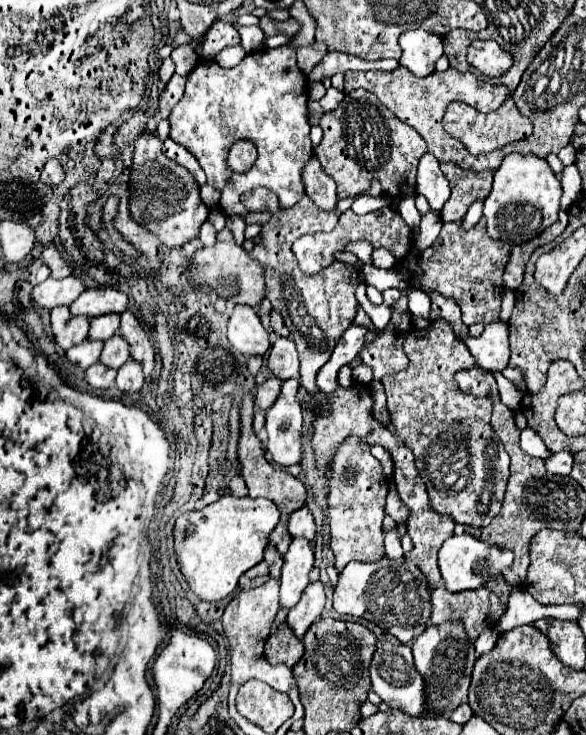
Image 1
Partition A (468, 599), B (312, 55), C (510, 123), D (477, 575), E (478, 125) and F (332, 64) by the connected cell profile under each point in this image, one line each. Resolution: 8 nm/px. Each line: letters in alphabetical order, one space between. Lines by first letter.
A
B
C E
D
F

